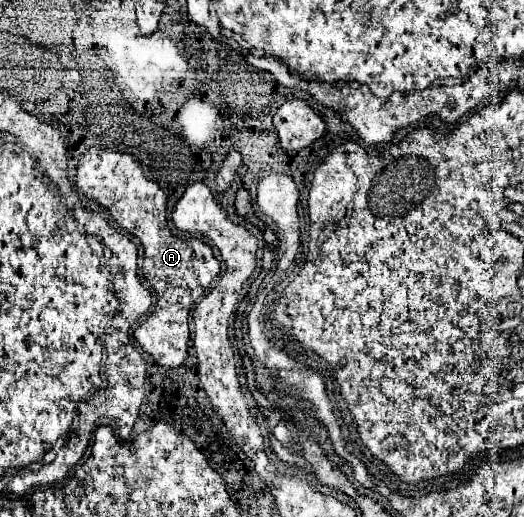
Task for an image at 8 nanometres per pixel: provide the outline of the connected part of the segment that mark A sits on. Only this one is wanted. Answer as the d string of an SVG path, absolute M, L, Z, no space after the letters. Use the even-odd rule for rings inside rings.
M90 147L76 165L76 185L90 199L96 199L102 207L106 207L118 227L140 239L144 247L142 271L146 283L156 293L156 303L148 319L134 331L134 337L158 365L168 369L180 367L188 359L190 311L194 303L204 297L210 281L220 273L220 263L202 239L178 237L172 233L166 217L168 193L156 181L146 179L138 157L114 149Z

